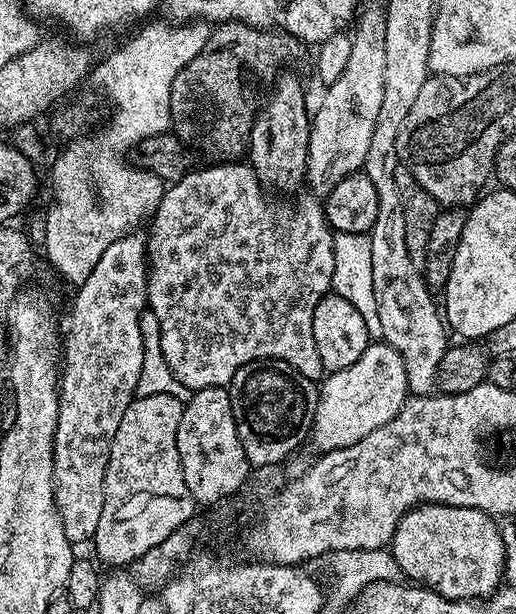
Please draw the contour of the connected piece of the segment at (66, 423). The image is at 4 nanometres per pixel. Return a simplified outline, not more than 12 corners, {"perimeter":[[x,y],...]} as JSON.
{"perimeter":[[148,240],[113,242],[64,324],[54,501],[93,541],[136,399]]}

